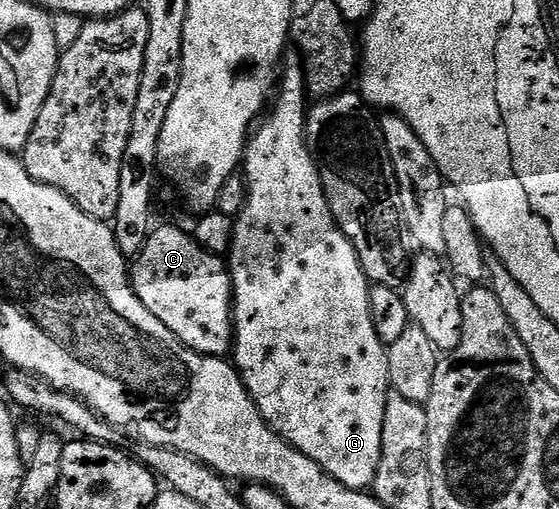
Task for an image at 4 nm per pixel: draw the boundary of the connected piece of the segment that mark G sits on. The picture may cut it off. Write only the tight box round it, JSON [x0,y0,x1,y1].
[227,66,391,491]

